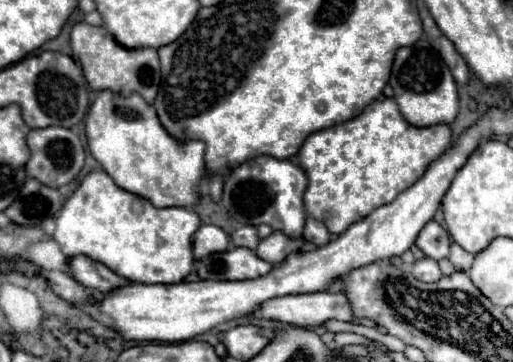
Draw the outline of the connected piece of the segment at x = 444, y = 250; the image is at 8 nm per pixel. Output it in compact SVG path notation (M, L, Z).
M427 222L423 226L423 230L419 232L417 240L415 240L415 246L427 256L427 258L433 258L433 260L441 260L441 258L447 258L449 254L449 234L445 228L441 228L437 222Z

